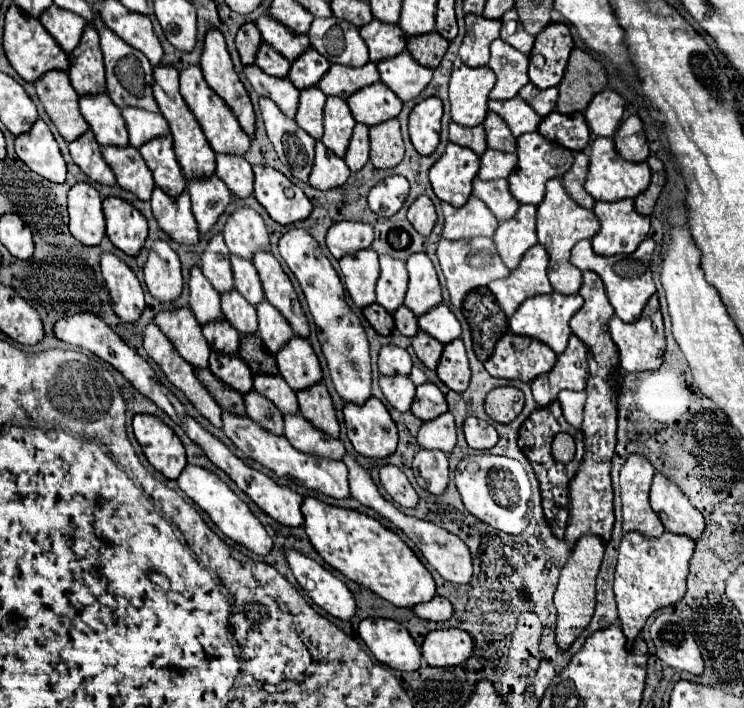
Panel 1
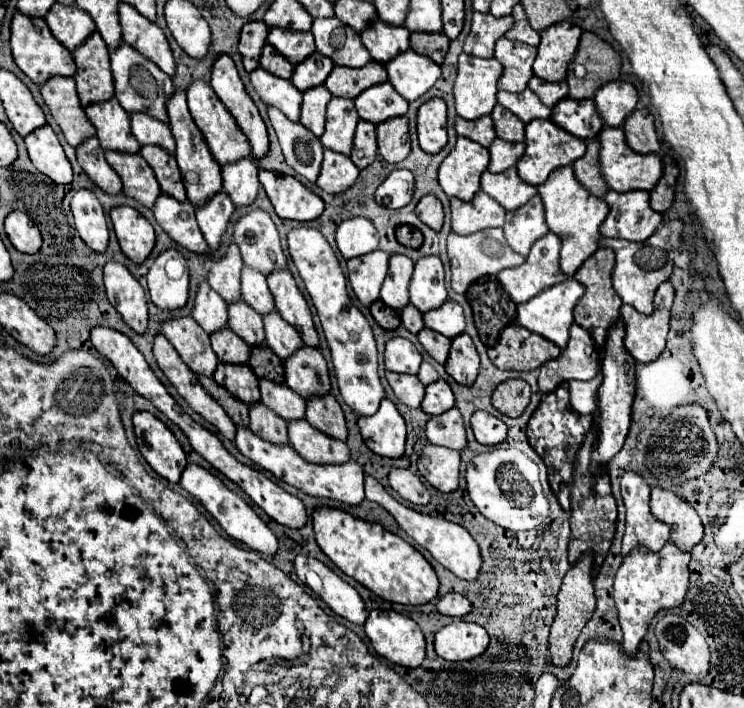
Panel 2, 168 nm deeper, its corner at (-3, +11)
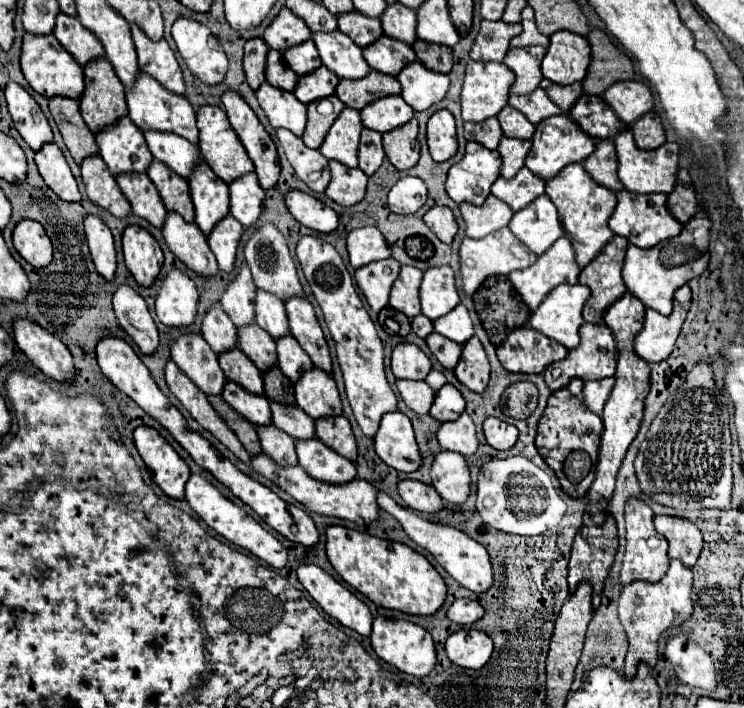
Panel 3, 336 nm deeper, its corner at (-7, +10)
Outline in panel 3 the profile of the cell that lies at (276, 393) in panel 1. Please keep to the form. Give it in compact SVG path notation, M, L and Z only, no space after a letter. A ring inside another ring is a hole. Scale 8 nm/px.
M270 402L272 408L272 424L278 430L284 430L294 440L310 440L314 438L314 420L304 414L298 406L280 406L276 402Z

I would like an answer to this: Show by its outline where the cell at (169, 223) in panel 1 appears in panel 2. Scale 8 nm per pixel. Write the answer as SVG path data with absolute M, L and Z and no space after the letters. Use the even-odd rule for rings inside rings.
M160 193L154 205L154 217L160 223L160 227L182 247L194 251L194 253L204 253L208 249L208 243L204 241L200 227L194 217L194 205L186 199L184 203L176 201L174 197L168 197Z

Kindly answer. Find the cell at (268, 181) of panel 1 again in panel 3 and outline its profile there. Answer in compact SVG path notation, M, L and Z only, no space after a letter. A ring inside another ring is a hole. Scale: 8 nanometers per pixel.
M294 190L294 192L288 192L284 198L290 214L300 224L322 234L330 234L338 228L338 214L330 206L312 198L310 194Z

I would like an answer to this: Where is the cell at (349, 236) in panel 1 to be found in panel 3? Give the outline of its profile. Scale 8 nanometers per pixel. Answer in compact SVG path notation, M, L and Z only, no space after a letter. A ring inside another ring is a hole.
M364 226L364 228L352 230L346 242L348 242L350 264L354 268L362 268L368 262L376 262L392 256L388 242L384 240L382 232L376 226Z

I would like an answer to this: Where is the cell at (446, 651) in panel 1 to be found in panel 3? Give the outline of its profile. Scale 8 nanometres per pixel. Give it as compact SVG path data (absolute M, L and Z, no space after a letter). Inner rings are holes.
M458 630L446 640L448 658L462 668L480 670L492 654L492 638L478 630Z

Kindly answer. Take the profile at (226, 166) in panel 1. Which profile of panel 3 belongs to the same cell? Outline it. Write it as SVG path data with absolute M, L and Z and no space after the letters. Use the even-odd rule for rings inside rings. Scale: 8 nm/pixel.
M246 174L230 184L230 214L244 226L250 228L262 214L264 190L258 184L256 174Z

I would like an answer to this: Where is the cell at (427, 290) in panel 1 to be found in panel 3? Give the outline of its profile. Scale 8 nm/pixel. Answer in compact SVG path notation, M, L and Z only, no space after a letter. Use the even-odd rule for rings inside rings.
M438 266L424 272L424 280L420 286L420 302L422 314L430 320L436 320L456 304L460 304L460 296L454 284L454 270L450 266Z

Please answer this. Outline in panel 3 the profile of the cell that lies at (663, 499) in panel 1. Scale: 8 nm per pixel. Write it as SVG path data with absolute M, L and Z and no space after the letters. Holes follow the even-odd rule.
M656 516L654 528L668 540L668 556L678 558L684 566L692 568L702 550L702 532L696 524L670 516Z

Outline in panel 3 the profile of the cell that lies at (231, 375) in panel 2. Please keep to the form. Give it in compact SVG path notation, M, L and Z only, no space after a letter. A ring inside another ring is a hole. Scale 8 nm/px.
M226 382L222 398L250 424L254 426L270 426L272 424L272 414L270 414L270 404L266 398L248 394L234 382Z

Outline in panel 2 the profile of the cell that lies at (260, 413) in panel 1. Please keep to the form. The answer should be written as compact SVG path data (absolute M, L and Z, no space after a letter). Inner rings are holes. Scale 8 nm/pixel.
M262 401L250 405L250 429L266 441L288 443L286 421L282 417L276 417L276 413L272 413L272 409L268 409Z

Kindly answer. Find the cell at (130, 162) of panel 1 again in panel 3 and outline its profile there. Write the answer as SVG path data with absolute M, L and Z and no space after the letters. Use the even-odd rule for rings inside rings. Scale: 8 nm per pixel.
M120 174L116 182L136 216L148 220L156 228L164 226L164 218L168 212L146 174Z

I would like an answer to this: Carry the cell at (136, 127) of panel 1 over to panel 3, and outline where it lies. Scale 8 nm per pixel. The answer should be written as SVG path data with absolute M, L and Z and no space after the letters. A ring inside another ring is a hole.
M144 132L146 142L154 154L154 158L166 166L170 166L170 170L174 170L178 176L182 178L190 178L194 168L200 164L200 150L198 146L190 144L184 138L178 138L176 134L168 134L168 132Z

